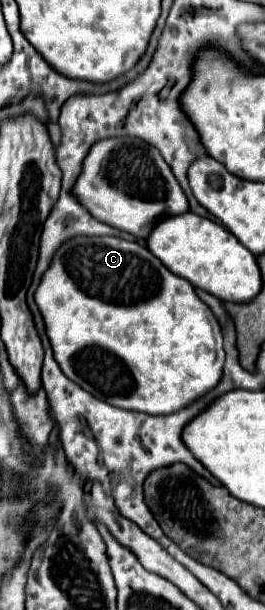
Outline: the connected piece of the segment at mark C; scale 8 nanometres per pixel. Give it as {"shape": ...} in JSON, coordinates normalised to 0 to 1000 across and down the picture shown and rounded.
{"shape":[[[275,389],[268,395],[245,395],[208,411],[208,421],[192,425],[185,441],[155,454],[155,464],[132,477],[132,497],[162,516],[170,543],[200,569],[200,585],[208,592],[223,592],[223,602],[238,605],[238,611],[268,625],[298,628],[321,641],[374,651],[381,657],[404,657],[411,664],[494,670],[494,674],[532,674],[532,677],[570,677],[570,680],[660,677],[691,670],[698,664],[713,664],[721,657],[736,657],[743,651],[774,648],[834,621],[849,575],[842,575],[842,549],[834,549],[826,526],[811,523],[796,507],[743,487],[728,467],[706,457],[645,448],[592,421],[577,421],[577,415],[547,402],[517,395],[472,395],[449,389]]]}

